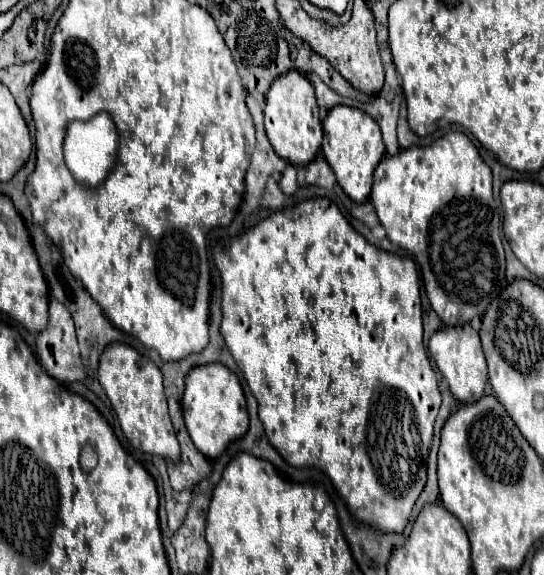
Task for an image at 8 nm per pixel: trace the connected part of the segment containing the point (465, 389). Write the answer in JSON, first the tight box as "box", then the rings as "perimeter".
{"box":[428,324,488,404],"perimeter":[[[464,324],[464,328],[446,326],[436,330],[428,342],[428,352],[434,358],[442,376],[448,380],[450,392],[458,402],[474,404],[476,400],[480,400],[480,396],[484,396],[484,388],[488,382],[488,368],[486,368],[480,336],[470,324]]]}

